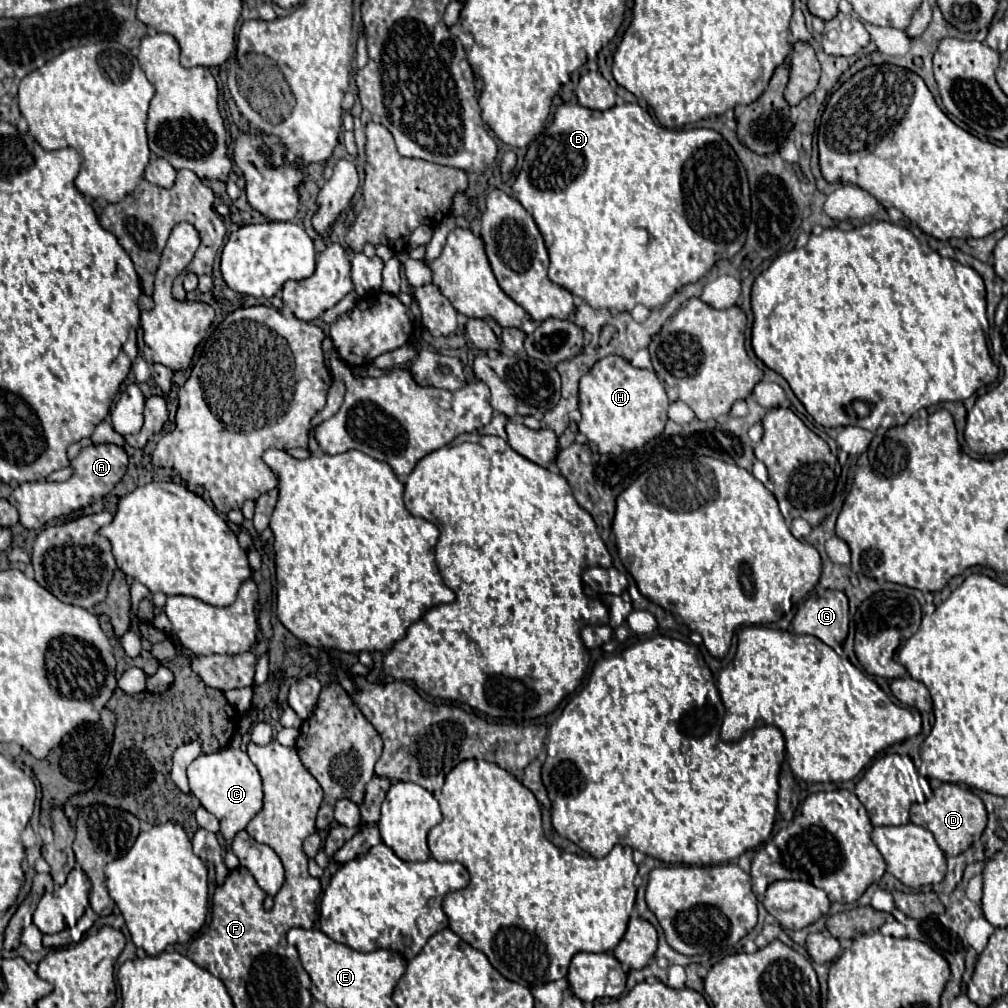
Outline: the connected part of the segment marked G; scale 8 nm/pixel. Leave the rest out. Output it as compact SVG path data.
M824 590L822 596L810 596L797 608L792 626L795 634L816 636L842 656L848 622L846 594L840 590Z

